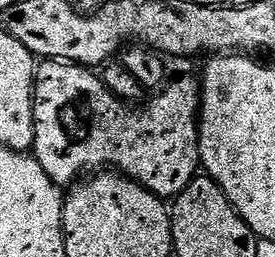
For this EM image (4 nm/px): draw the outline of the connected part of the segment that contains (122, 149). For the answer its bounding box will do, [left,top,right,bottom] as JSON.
[32,61,200,201]

